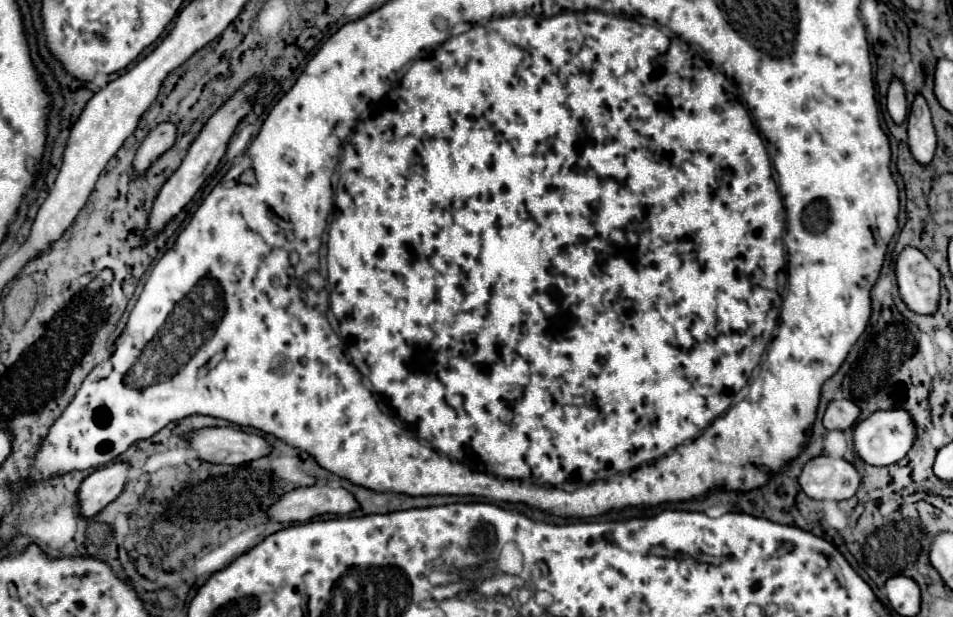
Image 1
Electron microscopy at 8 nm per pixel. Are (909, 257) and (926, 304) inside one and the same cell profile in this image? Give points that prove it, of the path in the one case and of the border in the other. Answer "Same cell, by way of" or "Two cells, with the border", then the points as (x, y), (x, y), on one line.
Same cell, by way of (905, 273)

